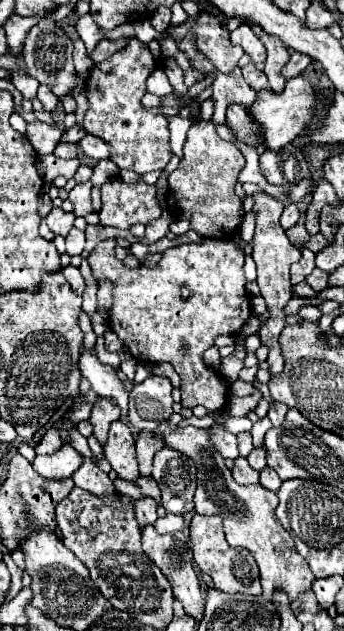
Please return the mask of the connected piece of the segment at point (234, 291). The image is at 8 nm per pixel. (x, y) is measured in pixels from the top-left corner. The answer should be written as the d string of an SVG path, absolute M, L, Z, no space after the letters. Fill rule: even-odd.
M107 238L87 258L93 276L97 280L109 278L115 286L109 314L111 330L121 338L133 358L143 362L169 362L175 368L181 376L183 406L205 406L209 412L223 410L227 406L229 386L219 372L203 364L201 354L213 346L219 334L239 332L251 316L243 274L245 252L229 240L207 238L201 244L169 248L155 268L127 268L115 258L115 246L117 242ZM181 286L189 288L187 298L181 298ZM183 342L187 342L187 350L183 350Z

